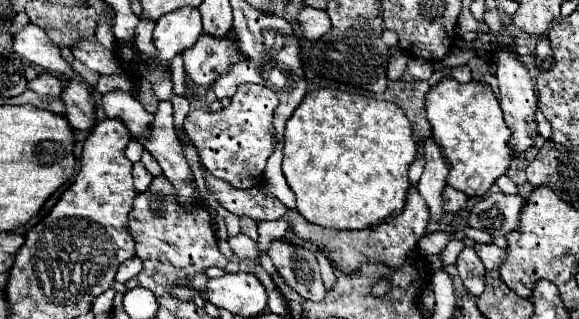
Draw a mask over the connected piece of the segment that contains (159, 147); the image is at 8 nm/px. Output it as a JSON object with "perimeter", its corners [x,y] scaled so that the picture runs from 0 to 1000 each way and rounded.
{"perimeter":[[[278,317],[271,354],[264,361],[264,386],[254,398],[254,423],[233,429],[278,517],[282,542],[306,586],[306,630],[316,649],[337,630],[337,599],[330,586],[333,536],[316,486],[313,436],[299,398],[299,329],[295,317]]]}

